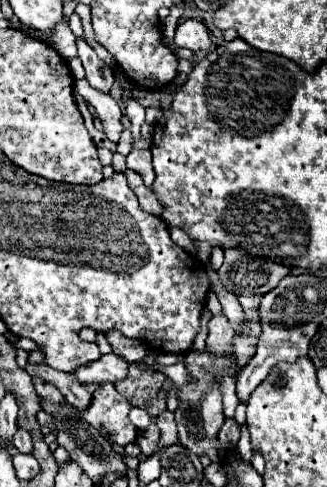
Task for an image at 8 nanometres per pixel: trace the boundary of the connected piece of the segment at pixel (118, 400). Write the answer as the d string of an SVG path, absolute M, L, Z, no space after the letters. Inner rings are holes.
M104 383L94 391L90 409L80 411L80 417L92 427L104 427L118 445L128 445L136 439L138 431L128 419L130 403L114 391L112 383Z

